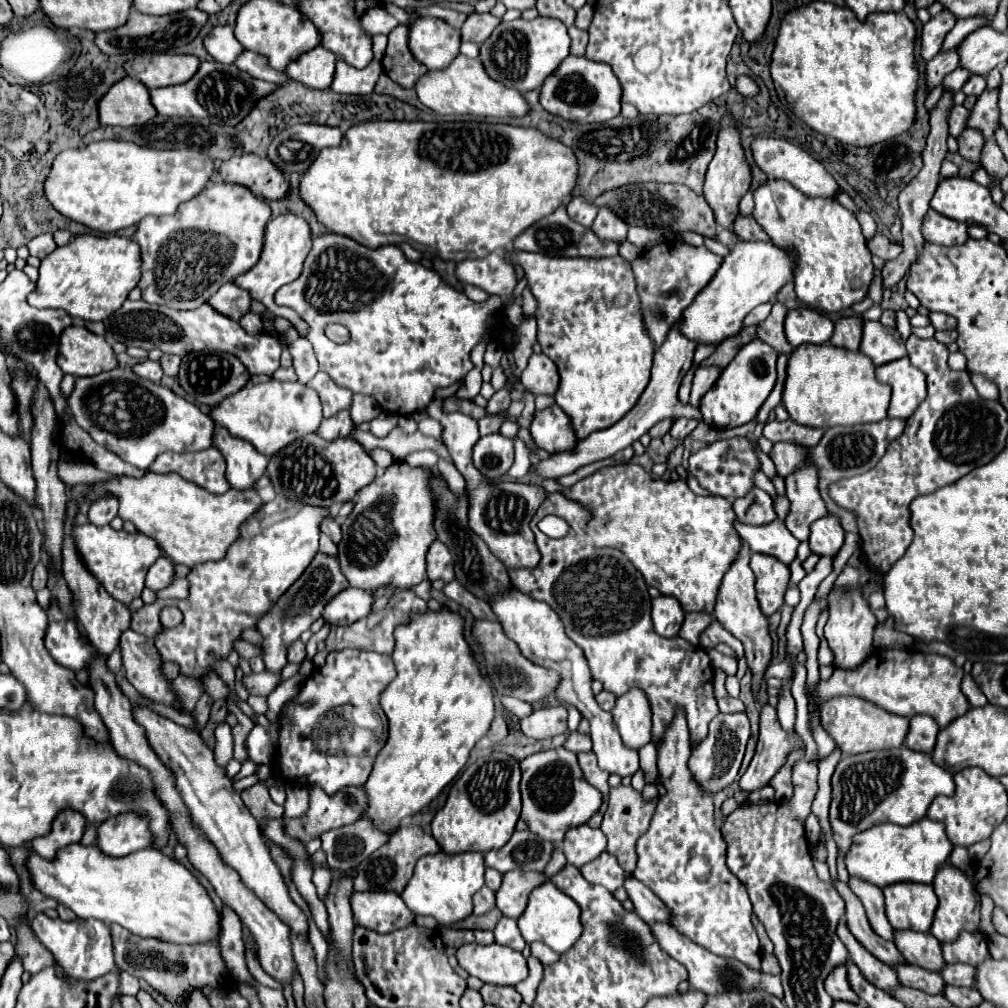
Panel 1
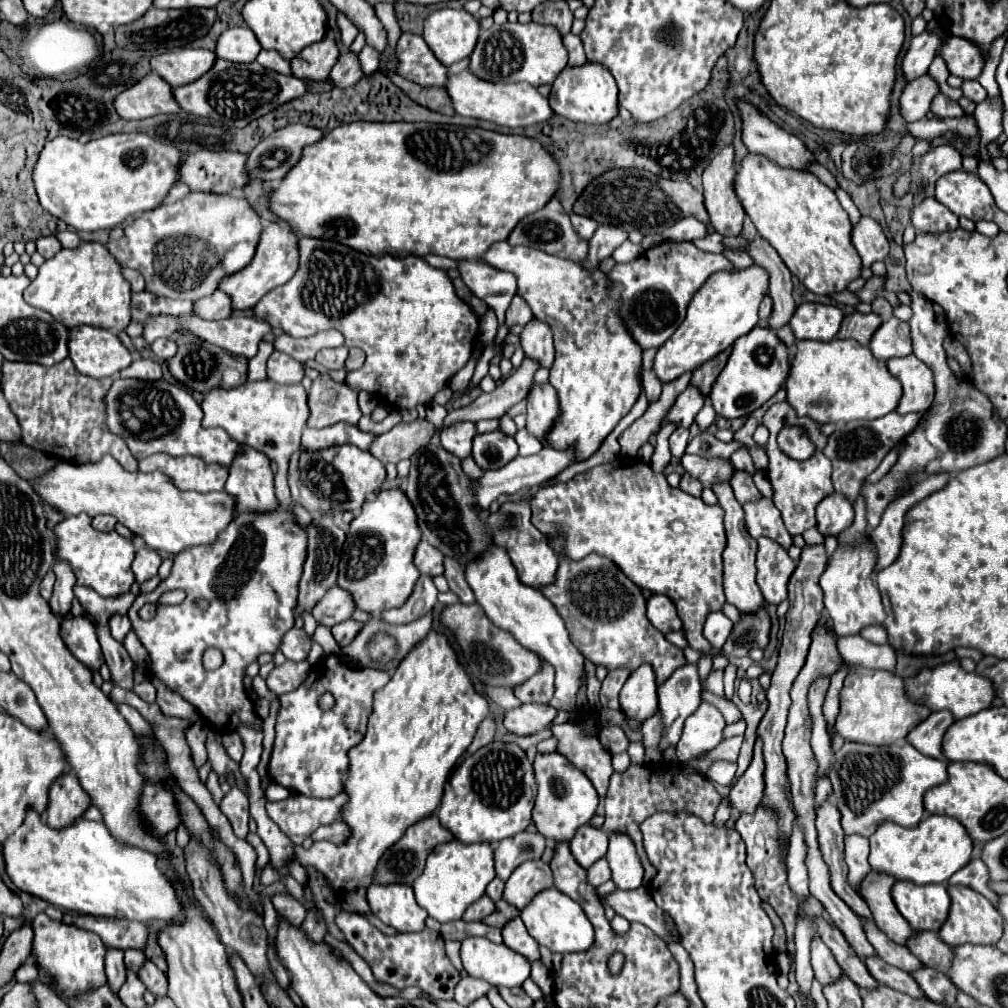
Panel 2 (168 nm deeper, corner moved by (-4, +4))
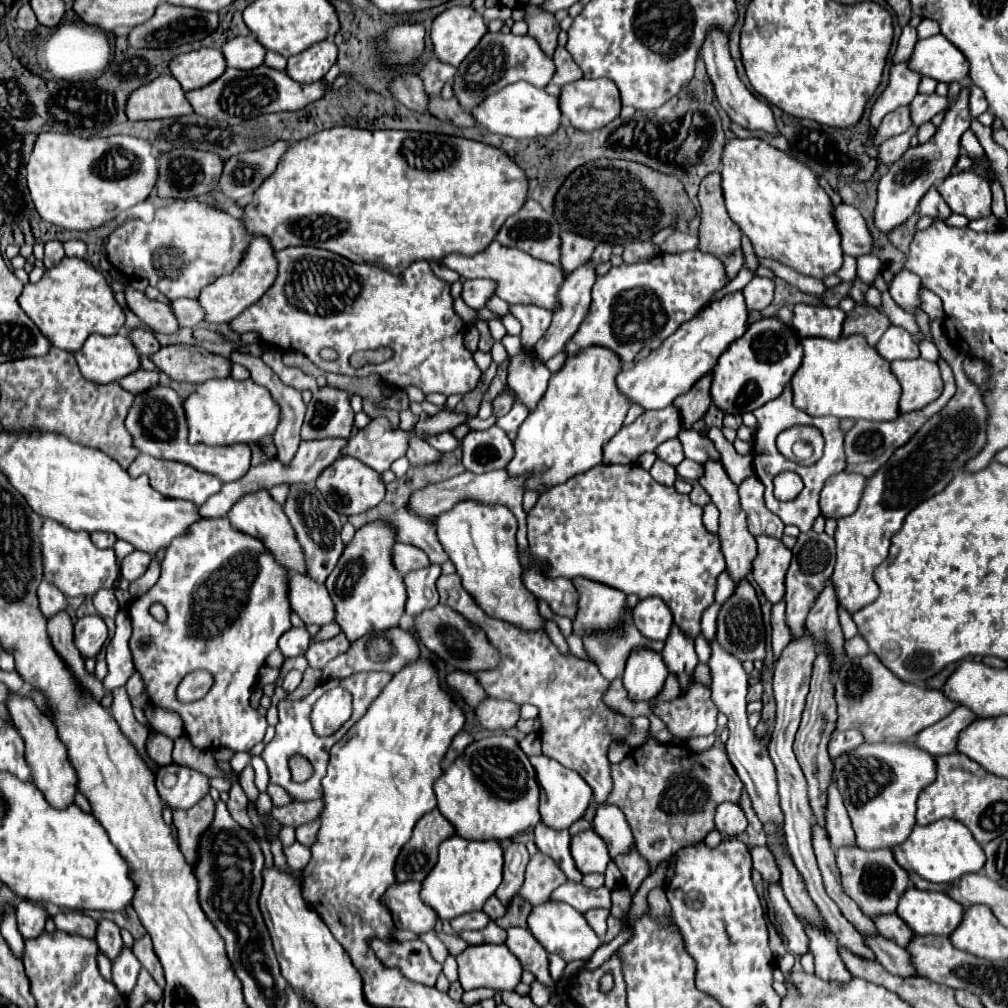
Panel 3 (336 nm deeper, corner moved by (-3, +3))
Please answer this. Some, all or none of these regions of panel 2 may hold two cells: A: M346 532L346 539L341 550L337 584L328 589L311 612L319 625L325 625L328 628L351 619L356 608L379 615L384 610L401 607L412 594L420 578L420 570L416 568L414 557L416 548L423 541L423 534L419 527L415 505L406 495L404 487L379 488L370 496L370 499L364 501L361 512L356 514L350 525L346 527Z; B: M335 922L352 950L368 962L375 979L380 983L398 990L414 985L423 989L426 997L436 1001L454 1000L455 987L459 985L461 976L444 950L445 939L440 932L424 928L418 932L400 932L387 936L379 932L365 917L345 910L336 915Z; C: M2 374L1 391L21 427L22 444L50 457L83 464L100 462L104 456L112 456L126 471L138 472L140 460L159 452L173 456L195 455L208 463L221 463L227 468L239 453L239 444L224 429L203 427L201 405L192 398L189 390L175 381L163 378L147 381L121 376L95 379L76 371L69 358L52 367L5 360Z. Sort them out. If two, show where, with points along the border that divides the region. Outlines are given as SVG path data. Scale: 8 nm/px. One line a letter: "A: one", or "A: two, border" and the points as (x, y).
A: two, border (337, 584), (349, 592), (357, 607)
B: one
C: two, border (113, 378), (103, 397), (103, 423), (109, 431), (124, 441), (127, 448), (139, 461)

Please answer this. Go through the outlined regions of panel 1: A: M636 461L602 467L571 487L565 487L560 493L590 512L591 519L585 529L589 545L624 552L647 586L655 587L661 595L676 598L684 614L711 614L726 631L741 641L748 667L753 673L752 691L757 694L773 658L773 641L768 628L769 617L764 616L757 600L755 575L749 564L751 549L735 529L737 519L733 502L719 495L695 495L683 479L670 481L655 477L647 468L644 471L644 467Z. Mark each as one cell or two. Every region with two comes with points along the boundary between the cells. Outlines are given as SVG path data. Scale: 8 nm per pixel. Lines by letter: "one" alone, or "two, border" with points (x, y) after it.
A: two, border (742, 540), (735, 559), (723, 574), (712, 614)

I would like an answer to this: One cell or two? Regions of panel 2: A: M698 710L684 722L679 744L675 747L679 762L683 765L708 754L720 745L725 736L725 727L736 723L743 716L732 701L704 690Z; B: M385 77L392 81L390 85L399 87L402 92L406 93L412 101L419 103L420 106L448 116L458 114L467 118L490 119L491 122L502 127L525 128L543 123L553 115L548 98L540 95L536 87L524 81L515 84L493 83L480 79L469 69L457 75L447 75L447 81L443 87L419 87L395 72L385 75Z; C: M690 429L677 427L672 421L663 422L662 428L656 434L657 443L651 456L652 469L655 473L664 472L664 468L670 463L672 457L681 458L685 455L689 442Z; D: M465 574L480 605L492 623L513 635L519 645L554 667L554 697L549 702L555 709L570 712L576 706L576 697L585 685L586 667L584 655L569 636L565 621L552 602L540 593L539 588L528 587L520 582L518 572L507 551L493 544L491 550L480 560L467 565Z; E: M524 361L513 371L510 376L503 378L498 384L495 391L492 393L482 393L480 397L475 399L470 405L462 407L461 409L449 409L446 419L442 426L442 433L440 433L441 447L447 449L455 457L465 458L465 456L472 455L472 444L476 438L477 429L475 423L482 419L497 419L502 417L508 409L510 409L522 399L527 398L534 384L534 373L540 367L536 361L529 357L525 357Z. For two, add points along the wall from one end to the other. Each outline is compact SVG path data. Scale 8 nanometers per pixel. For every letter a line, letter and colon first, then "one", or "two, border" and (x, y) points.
A: two, border (703, 702), (705, 701), (713, 705), (723, 715), (723, 719), (727, 724)
B: two, border (445, 86), (445, 91), (455, 113)
C: two, border (677, 428), (668, 437), (669, 450), (673, 456)
D: one
E: two, border (474, 423), (471, 420), (457, 420), (442, 428)

